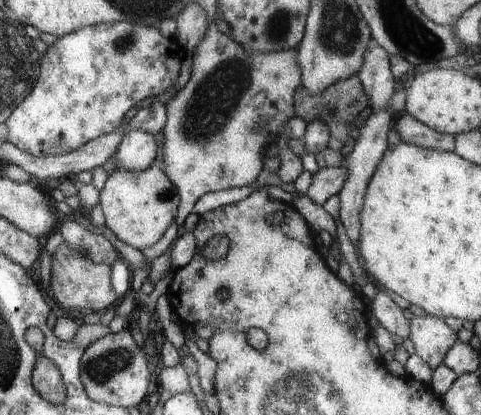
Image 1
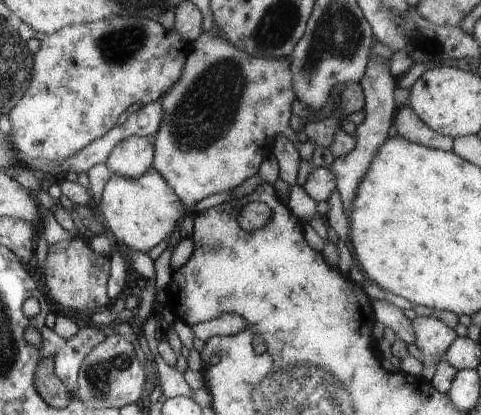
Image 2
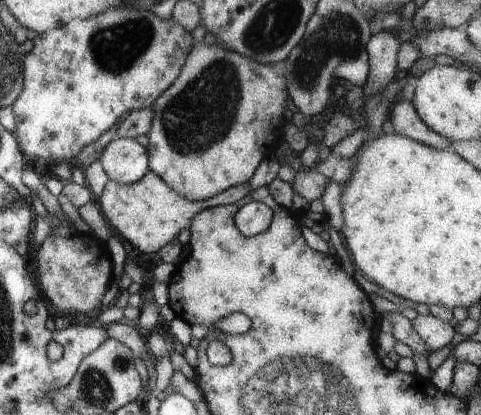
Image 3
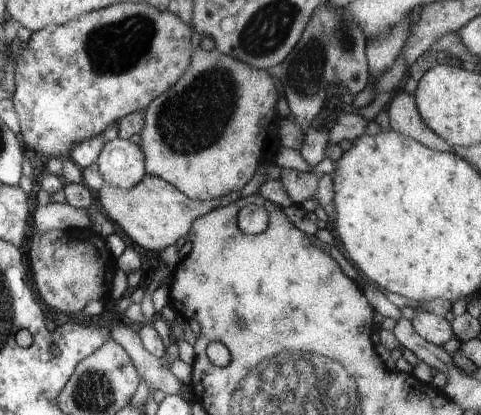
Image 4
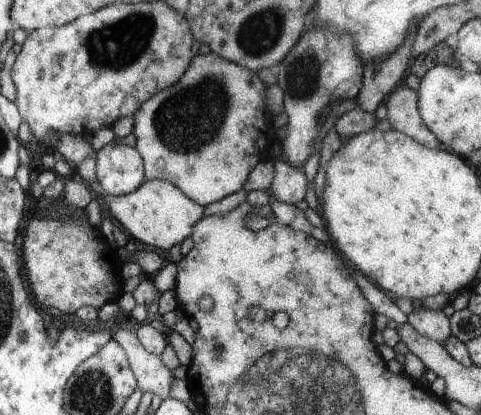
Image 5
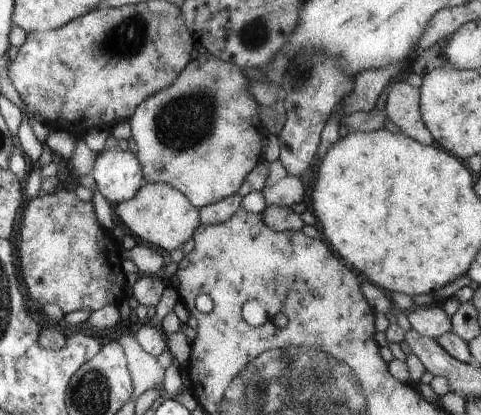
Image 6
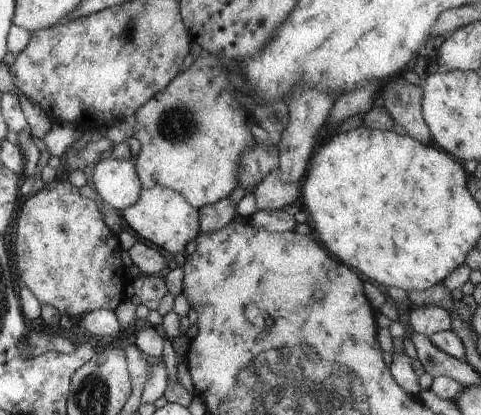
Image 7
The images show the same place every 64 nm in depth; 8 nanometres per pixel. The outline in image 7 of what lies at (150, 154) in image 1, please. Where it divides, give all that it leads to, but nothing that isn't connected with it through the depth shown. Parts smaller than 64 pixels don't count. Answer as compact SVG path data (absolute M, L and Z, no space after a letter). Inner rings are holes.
M105 158L97 162L97 166L93 164L91 182L105 206L111 206L115 210L125 210L133 206L143 188L137 174L137 166L135 162L131 162L131 158Z

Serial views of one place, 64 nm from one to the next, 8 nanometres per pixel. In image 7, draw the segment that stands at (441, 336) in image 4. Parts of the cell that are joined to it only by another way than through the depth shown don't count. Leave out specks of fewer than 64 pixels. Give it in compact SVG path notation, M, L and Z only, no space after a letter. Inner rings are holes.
M419 306L413 308L407 316L407 324L413 328L413 332L419 332L427 338L439 332L451 330L451 314L441 306Z

